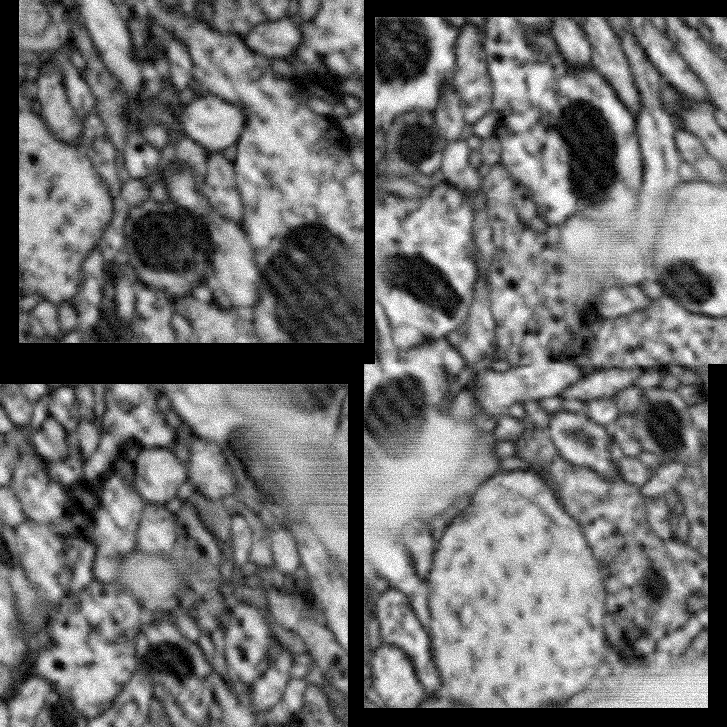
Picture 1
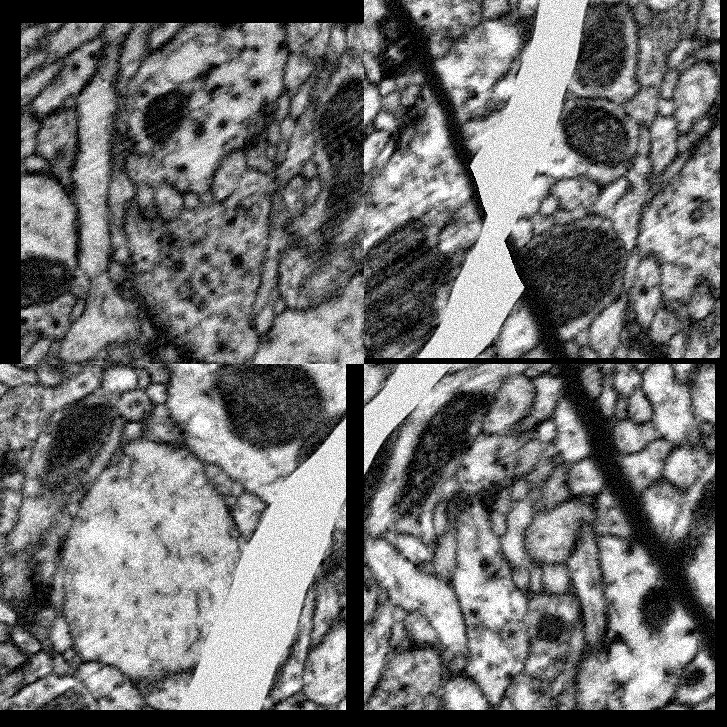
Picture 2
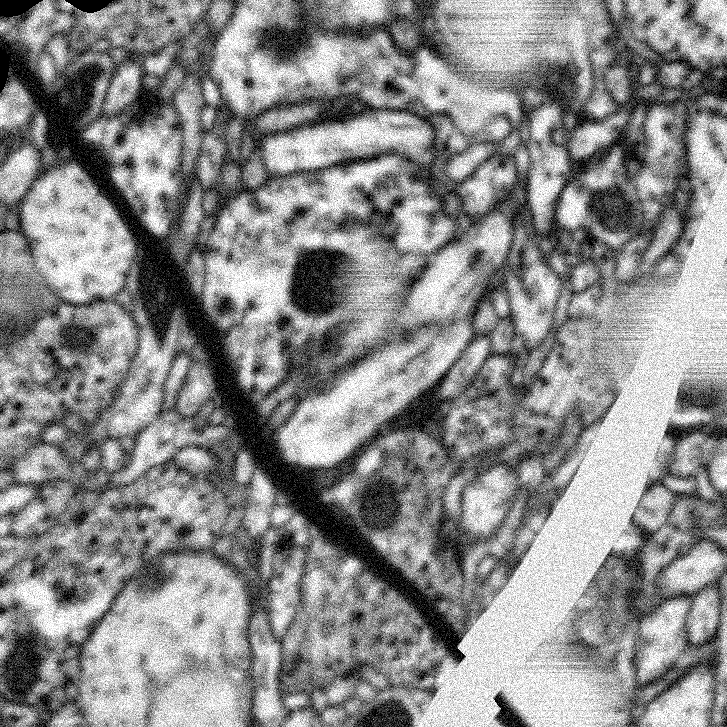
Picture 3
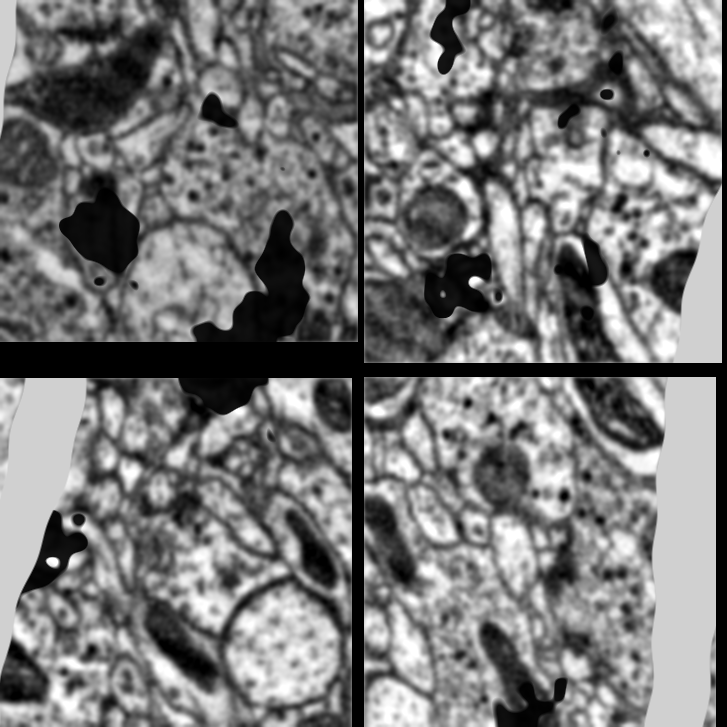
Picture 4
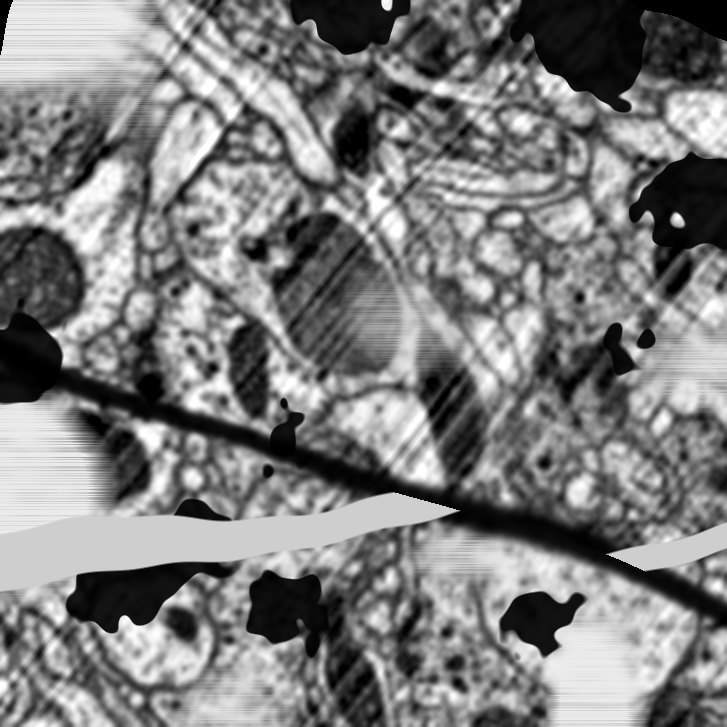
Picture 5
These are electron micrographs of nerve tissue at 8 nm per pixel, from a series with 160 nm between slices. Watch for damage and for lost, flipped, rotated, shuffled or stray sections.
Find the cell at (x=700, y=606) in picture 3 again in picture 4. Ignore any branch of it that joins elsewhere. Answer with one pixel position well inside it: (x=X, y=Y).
(x=376, y=636)

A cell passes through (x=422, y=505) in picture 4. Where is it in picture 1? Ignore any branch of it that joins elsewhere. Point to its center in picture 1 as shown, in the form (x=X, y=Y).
(x=51, y=442)

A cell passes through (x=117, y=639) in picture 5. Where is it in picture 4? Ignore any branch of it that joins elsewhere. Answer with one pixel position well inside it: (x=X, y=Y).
(x=285, y=646)

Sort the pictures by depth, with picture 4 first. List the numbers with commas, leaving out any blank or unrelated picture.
4, 3, 5, 1, 2

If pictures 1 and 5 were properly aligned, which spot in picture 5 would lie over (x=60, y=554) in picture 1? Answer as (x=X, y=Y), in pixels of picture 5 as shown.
(x=610, y=143)

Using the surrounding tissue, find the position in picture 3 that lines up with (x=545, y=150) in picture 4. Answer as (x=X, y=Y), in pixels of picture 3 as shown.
(x=500, y=150)

